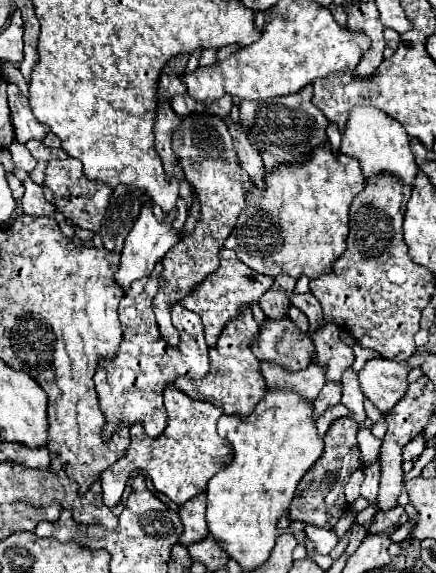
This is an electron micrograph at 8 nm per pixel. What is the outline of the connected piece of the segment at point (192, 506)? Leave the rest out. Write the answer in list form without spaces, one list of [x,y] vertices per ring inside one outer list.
[[[204,493],[190,499],[188,503],[184,503],[180,507],[180,519],[184,523],[184,533],[180,537],[180,543],[184,547],[188,547],[192,543],[198,543],[198,541],[208,537],[204,511],[206,511],[206,495]]]

